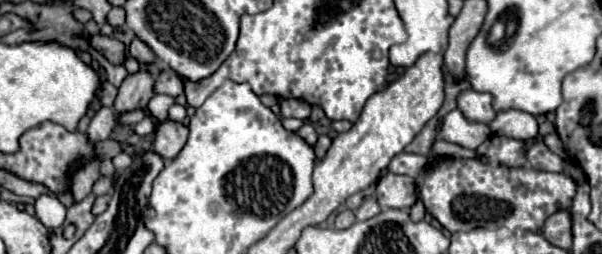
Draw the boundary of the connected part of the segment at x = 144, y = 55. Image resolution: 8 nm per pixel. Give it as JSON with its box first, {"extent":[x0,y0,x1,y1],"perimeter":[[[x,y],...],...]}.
{"extent":[129,38,157,64],"perimeter":[[[135,38],[133,44],[129,46],[129,54],[131,54],[137,62],[141,62],[141,64],[153,64],[153,62],[157,62],[155,54],[153,54],[153,52],[149,50],[149,46],[145,46],[139,38]]]}

